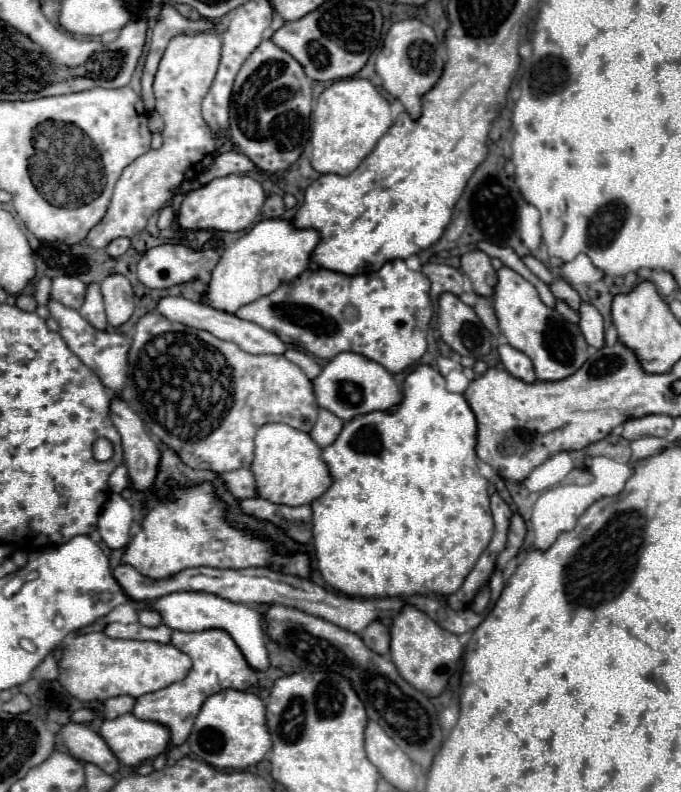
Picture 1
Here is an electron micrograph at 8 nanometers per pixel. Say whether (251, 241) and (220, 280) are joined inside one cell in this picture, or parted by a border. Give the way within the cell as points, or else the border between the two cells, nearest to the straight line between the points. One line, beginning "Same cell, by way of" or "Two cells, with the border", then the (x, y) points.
Same cell, by way of (222, 281)

